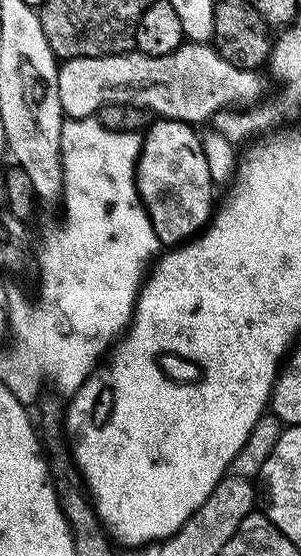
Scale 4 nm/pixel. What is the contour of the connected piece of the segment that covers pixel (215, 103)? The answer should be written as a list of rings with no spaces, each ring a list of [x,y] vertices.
[[[185,42],[177,50],[173,50],[164,56],[150,56],[138,50],[132,50],[125,54],[117,54],[116,56],[98,56],[97,58],[73,58],[72,60],[62,61],[59,65],[59,93],[61,94],[61,106],[63,107],[64,117],[80,120],[86,116],[94,117],[99,109],[107,107],[109,104],[129,104],[132,108],[145,108],[148,113],[154,114],[156,117],[165,120],[180,120],[186,124],[202,125],[202,120],[210,121],[217,117],[219,113],[228,109],[234,109],[236,106],[251,106],[263,96],[263,80],[259,77],[258,71],[249,68],[238,68],[233,66],[233,62],[225,62],[225,58],[221,58],[221,54],[216,52],[210,43],[193,44]]]

